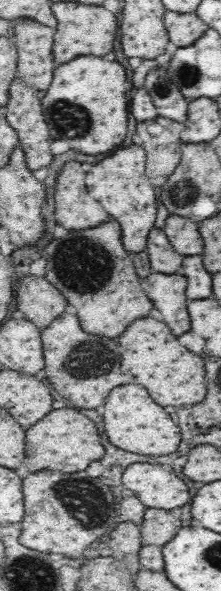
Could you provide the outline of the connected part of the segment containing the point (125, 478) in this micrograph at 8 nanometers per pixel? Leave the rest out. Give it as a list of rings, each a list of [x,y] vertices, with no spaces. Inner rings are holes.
[[[134,463],[121,477],[124,488],[133,491],[147,508],[174,509],[190,501],[186,483],[162,465]]]

